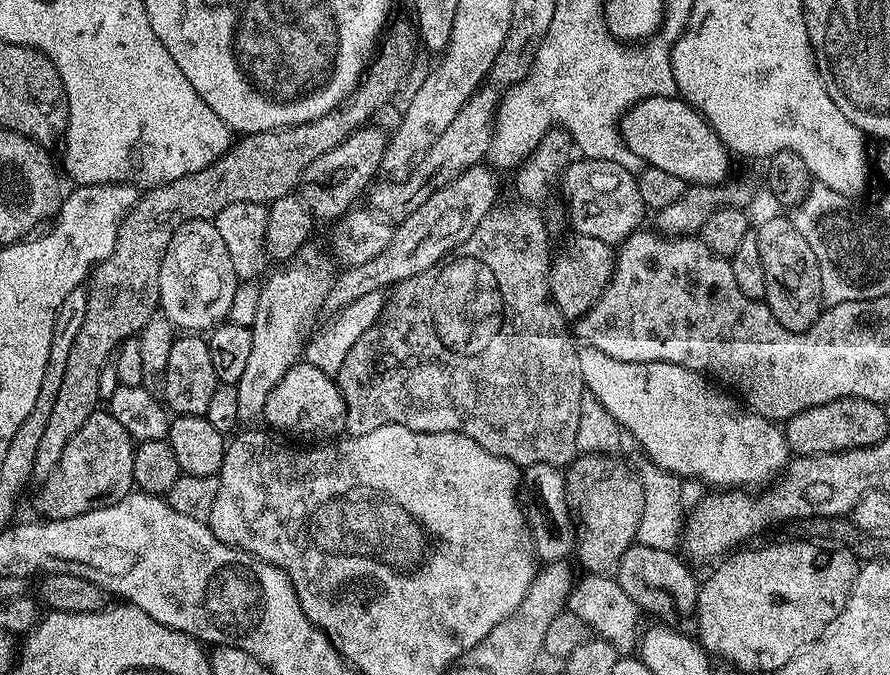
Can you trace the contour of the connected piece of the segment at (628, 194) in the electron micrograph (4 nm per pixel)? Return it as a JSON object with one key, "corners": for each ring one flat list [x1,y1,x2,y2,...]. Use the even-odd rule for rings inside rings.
{"corners":[[576,158,564,169,562,179,564,179,564,192,568,195,568,220,572,223,571,231,575,235,598,238,598,242,619,246,643,225,640,223,644,220,646,209,642,202,642,194,638,194,636,176,630,170,618,166,618,162]]}

